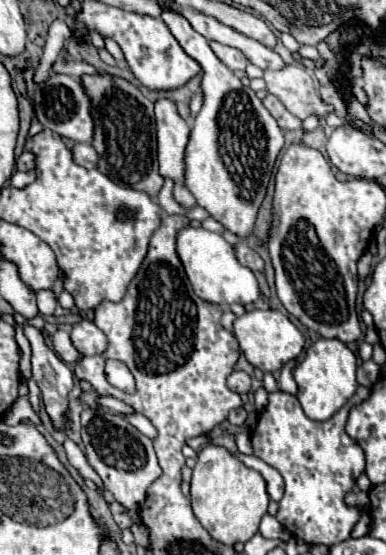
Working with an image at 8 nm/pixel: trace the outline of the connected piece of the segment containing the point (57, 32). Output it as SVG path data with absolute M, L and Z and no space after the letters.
M54 21L48 29L48 39L44 45L44 55L40 59L40 67L34 73L34 83L42 83L42 79L48 79L52 75L52 65L60 57L60 51L64 43L70 39L70 29L64 21Z

